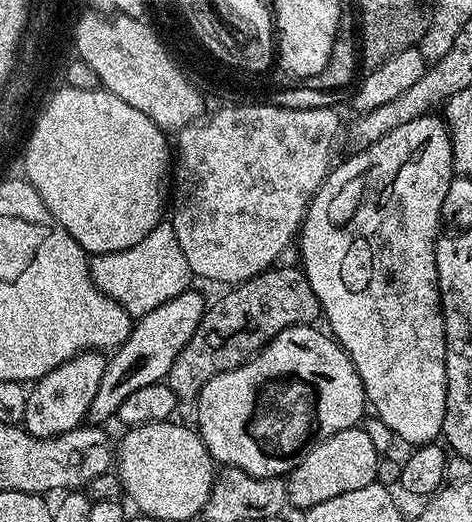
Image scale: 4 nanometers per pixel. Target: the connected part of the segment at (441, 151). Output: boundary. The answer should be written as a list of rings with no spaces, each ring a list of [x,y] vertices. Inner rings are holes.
[[[428,115],[418,117],[409,123],[401,123],[397,131],[389,131],[377,143],[373,143],[368,149],[352,152],[348,161],[343,161],[334,166],[328,172],[322,187],[311,198],[307,206],[307,216],[303,218],[301,232],[297,237],[297,249],[303,256],[301,268],[303,274],[309,279],[309,287],[319,300],[319,308],[322,316],[327,317],[329,332],[344,351],[349,355],[353,367],[363,384],[366,400],[375,408],[377,416],[383,420],[383,425],[391,433],[396,433],[403,441],[408,441],[408,446],[418,447],[430,445],[443,432],[443,420],[445,419],[445,399],[447,398],[447,340],[443,330],[443,306],[439,304],[439,280],[437,279],[437,259],[435,258],[435,245],[441,236],[439,221],[444,220],[443,204],[445,194],[449,192],[449,183],[453,176],[455,160],[451,150],[451,131],[442,116]]]

